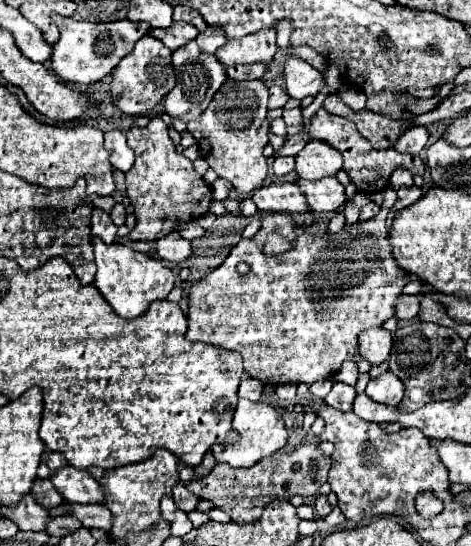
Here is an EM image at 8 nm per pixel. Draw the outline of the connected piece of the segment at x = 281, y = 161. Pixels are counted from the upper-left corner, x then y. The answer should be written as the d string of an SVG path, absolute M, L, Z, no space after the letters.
M276 157L272 169L274 169L274 175L278 177L288 175L290 171L294 171L294 157Z

